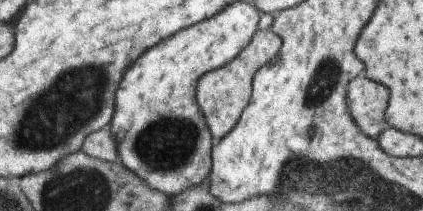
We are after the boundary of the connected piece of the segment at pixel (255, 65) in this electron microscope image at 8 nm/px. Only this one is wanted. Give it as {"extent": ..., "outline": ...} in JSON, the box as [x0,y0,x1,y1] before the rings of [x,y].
{"extent":[197,28,283,140],"outline":[[[259,28],[259,32],[255,34],[253,42],[237,56],[237,60],[233,60],[231,64],[223,66],[223,68],[217,68],[215,72],[205,74],[199,80],[199,84],[197,84],[197,102],[199,102],[203,114],[205,114],[207,122],[209,122],[213,138],[223,140],[237,128],[245,108],[253,100],[255,74],[281,54],[281,46],[283,46],[283,40],[281,40],[281,36],[277,32]]]}

